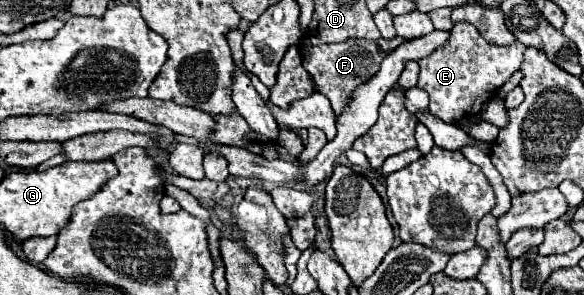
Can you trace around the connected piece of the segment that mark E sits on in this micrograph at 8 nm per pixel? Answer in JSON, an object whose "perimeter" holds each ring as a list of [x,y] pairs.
{"perimeter":[[[459,21],[451,29],[451,37],[445,47],[439,47],[437,53],[423,57],[419,61],[421,73],[417,87],[425,89],[431,97],[429,111],[445,123],[457,123],[465,117],[475,117],[481,113],[483,105],[497,93],[501,83],[505,83],[521,65],[523,51],[519,43],[497,47],[487,43],[479,31],[467,23]]]}

